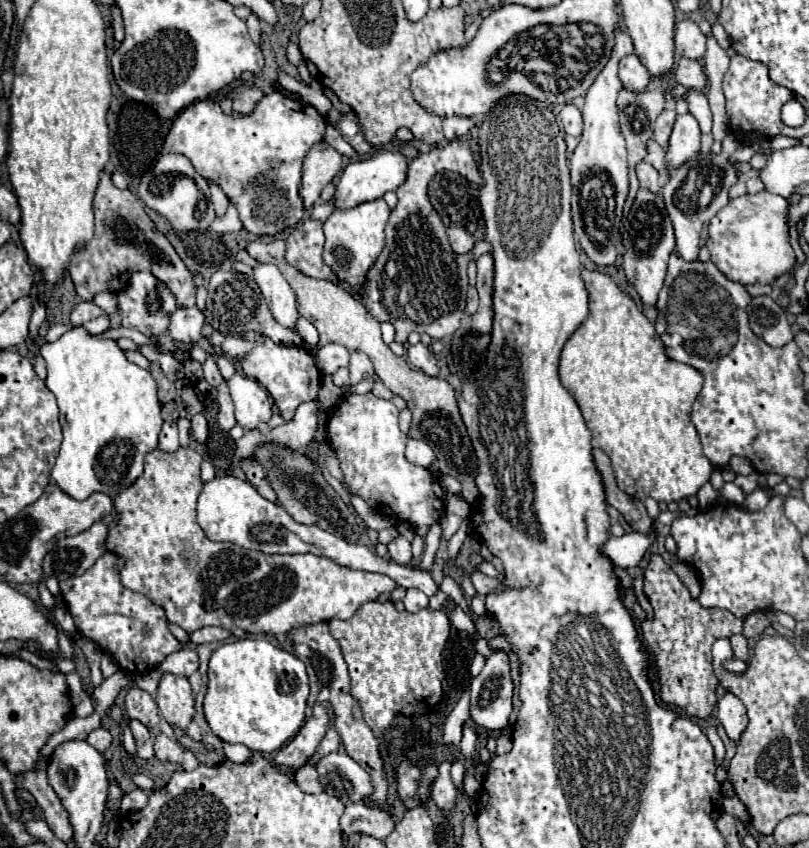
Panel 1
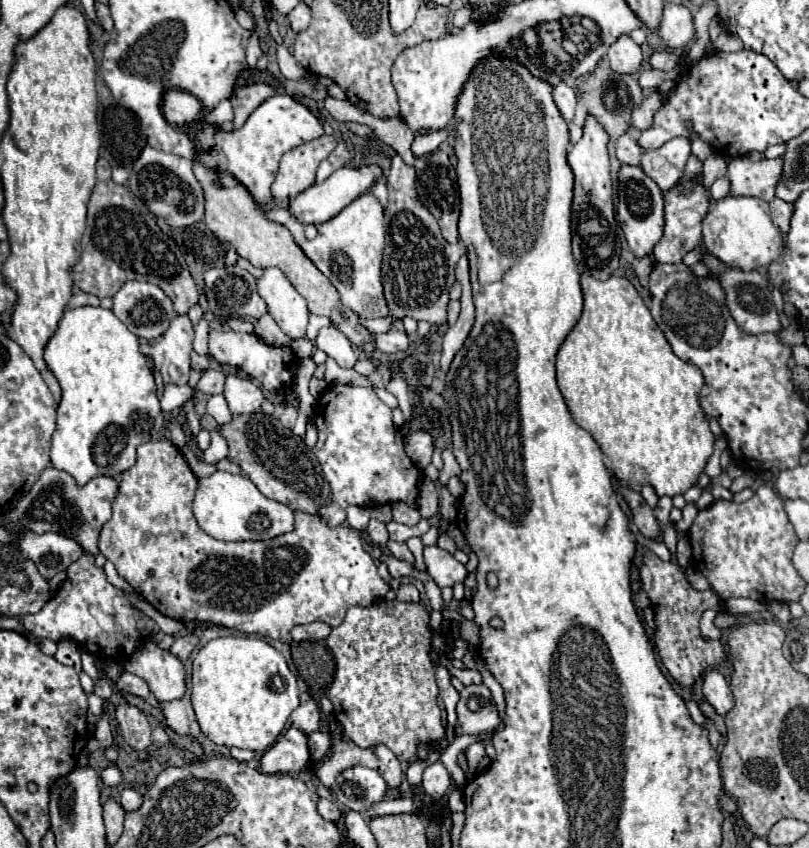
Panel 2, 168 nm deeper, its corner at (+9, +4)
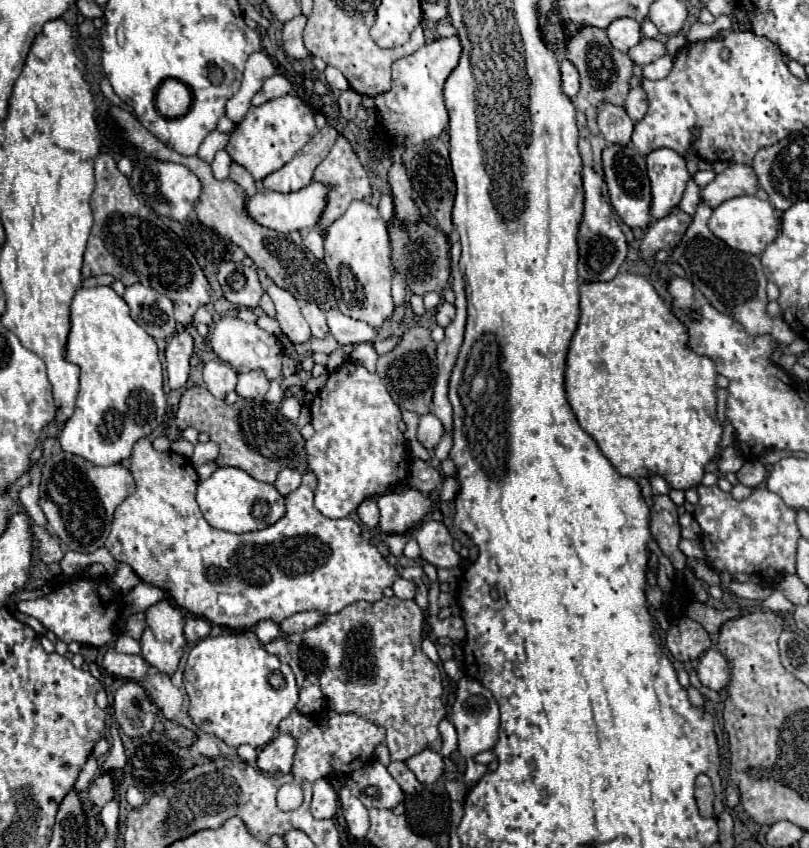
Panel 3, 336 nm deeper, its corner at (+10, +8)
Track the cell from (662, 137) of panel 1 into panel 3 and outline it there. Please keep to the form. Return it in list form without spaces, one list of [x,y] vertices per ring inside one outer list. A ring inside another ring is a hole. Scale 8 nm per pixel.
[[[640,86],[630,90],[626,104],[624,104],[624,110],[634,124],[644,118],[644,112],[648,112],[648,100],[646,100],[646,92]]]

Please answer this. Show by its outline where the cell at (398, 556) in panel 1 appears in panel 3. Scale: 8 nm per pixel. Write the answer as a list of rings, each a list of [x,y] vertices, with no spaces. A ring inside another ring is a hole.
[[[368,498],[358,506],[358,516],[368,528],[376,528],[378,520],[380,520],[380,510],[378,510],[376,502],[372,498]]]

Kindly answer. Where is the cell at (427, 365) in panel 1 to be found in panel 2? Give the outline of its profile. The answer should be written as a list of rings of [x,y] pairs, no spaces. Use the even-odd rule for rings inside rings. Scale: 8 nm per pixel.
[[[389,330],[385,334],[373,334],[371,332],[371,338],[373,338],[373,344],[379,352],[383,354],[399,354],[399,352],[405,352],[407,346],[409,346],[409,338],[405,332],[399,332],[399,330]]]

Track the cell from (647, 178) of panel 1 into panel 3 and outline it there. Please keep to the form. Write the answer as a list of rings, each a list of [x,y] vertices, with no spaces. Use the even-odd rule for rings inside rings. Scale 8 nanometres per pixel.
[[[600,104],[598,108],[598,126],[600,132],[604,134],[604,138],[608,140],[608,144],[630,144],[630,136],[632,136],[632,120],[628,118],[626,110],[614,104]]]

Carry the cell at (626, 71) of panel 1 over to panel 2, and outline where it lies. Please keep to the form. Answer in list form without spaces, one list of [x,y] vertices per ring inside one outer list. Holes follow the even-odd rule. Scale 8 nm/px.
[[[621,34],[611,46],[609,46],[609,62],[611,68],[619,74],[635,74],[643,62],[639,44],[633,42],[629,34]]]

